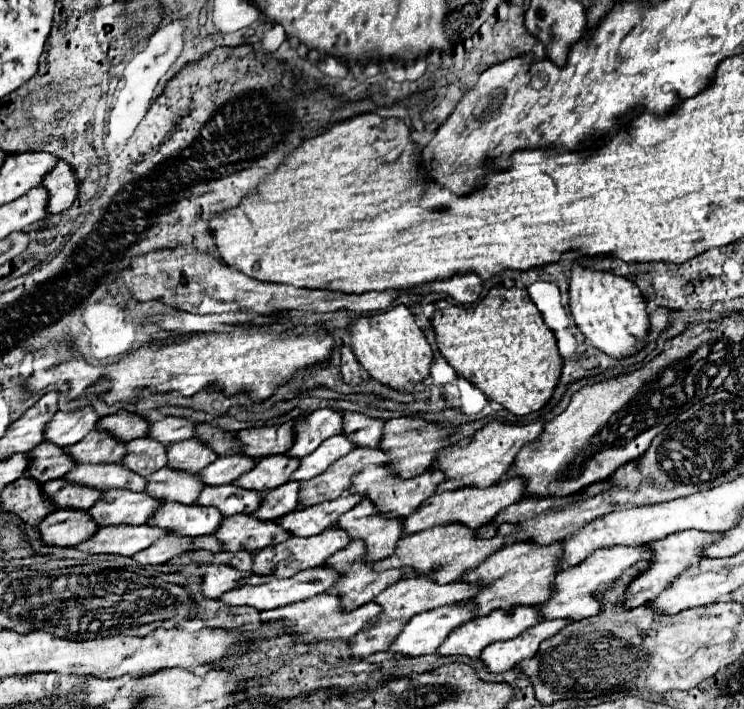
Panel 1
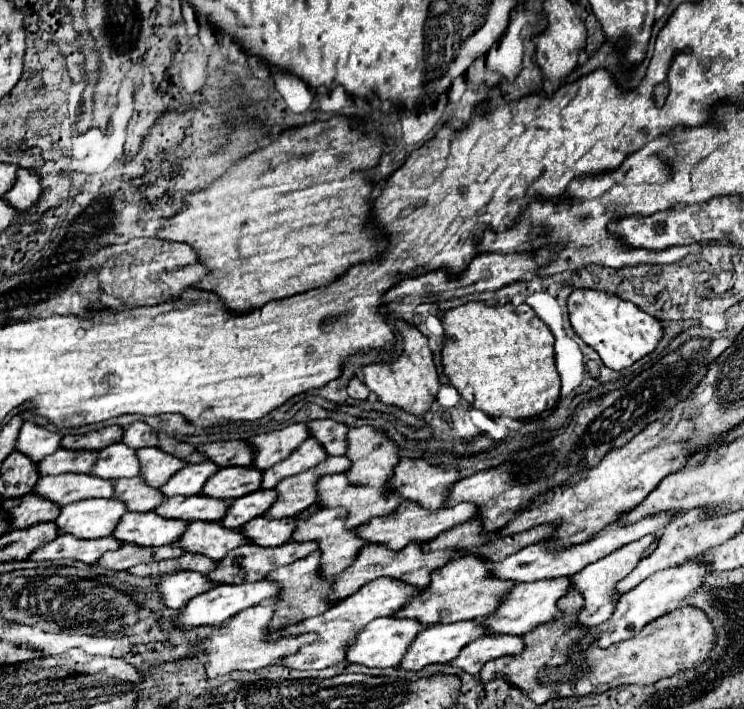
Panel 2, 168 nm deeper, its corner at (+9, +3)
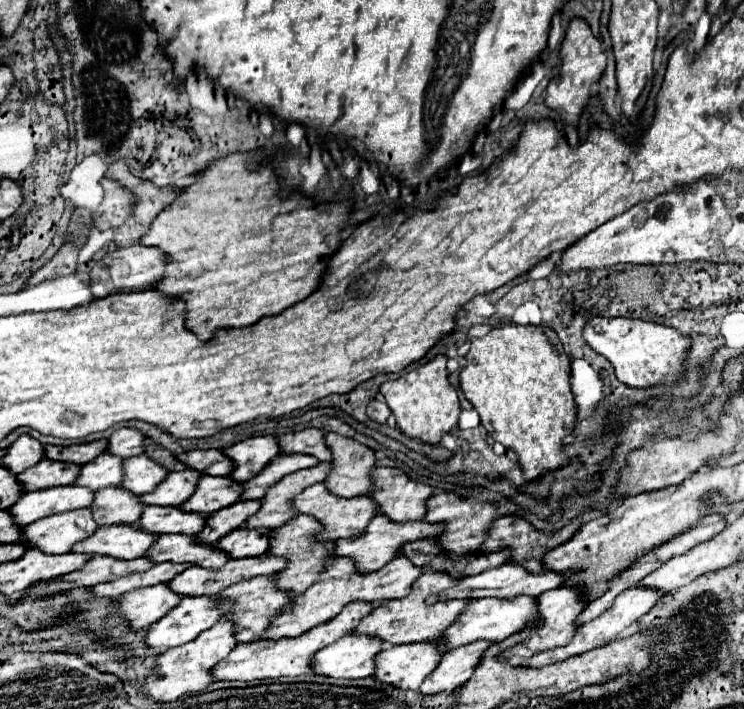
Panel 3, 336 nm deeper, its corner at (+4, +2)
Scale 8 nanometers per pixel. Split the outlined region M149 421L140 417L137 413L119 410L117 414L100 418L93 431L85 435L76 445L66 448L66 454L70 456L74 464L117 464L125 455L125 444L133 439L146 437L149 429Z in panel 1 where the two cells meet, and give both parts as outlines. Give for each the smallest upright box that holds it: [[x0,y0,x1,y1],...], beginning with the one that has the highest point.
[[96,410,149,444],[66,428,125,465]]

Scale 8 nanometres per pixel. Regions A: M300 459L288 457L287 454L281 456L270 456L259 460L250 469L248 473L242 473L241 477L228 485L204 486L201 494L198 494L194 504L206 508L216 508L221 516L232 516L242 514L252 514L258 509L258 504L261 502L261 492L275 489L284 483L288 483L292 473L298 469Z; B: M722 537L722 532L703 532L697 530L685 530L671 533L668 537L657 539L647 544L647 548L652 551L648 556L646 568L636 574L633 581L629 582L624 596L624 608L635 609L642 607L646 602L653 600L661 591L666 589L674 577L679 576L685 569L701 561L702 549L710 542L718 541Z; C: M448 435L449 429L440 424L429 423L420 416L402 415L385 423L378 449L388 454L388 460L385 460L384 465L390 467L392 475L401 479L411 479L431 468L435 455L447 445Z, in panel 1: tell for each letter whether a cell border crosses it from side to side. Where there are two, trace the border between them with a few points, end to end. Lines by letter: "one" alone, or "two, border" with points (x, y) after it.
A: two, border (232, 484), (251, 491), (260, 492)
B: one
C: one

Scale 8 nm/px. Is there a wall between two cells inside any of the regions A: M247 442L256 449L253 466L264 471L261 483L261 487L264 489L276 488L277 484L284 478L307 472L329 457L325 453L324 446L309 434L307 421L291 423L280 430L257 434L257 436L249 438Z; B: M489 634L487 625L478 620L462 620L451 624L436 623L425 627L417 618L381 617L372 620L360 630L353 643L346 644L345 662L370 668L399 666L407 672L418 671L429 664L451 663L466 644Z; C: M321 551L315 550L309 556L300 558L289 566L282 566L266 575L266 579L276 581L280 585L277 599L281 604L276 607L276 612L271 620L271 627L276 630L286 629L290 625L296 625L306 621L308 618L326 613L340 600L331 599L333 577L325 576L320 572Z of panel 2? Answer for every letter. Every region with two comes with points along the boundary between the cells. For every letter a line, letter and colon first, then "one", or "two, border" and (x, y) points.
A: two, border (311, 437), (308, 437), (284, 459), (281, 459), (264, 471)
B: two, border (425, 628), (409, 644), (398, 663), (399, 665)
C: one

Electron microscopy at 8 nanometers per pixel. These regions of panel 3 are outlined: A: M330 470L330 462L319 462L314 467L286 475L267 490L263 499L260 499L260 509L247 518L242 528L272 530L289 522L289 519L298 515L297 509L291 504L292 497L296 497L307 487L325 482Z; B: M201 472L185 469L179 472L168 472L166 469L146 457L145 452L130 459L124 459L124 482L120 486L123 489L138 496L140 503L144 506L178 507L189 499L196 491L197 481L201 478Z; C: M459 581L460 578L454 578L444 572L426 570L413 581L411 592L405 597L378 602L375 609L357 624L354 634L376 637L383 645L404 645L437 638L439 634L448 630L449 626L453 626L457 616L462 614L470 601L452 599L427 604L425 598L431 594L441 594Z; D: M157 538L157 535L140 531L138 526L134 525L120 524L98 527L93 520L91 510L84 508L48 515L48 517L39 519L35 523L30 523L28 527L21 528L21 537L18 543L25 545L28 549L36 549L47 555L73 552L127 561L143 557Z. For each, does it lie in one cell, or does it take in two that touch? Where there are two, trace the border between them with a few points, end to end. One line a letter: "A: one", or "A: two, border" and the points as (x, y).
A: one
B: two, border (168, 472), (156, 486), (138, 496)
C: one
D: two, border (98, 527), (87, 538), (76, 542), (70, 548), (71, 551)

